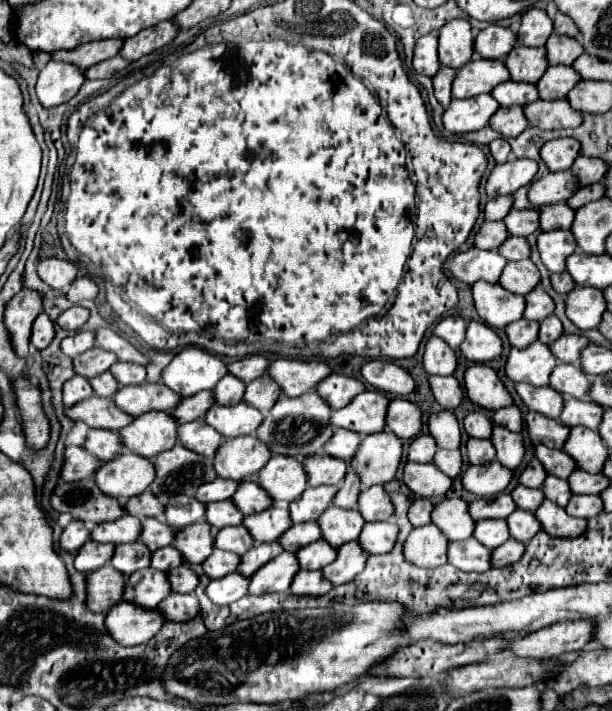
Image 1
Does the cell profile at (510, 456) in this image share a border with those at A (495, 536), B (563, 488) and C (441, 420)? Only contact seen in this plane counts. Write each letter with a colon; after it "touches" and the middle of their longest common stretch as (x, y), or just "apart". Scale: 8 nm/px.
A: apart
B: apart
C: apart

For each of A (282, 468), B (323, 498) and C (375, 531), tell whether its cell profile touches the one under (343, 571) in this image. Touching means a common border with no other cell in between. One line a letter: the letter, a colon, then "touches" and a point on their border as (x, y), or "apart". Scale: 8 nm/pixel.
A: apart
B: apart
C: touches (362, 547)

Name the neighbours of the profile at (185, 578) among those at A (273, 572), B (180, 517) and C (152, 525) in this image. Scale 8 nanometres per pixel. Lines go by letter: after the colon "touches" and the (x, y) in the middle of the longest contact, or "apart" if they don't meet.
A: apart
B: apart
C: apart

